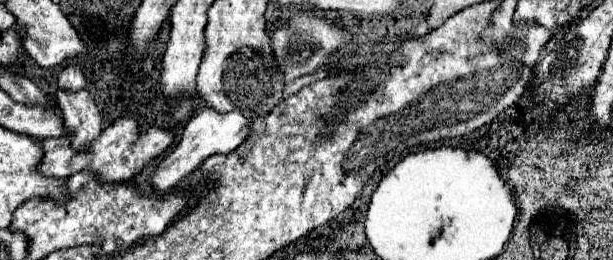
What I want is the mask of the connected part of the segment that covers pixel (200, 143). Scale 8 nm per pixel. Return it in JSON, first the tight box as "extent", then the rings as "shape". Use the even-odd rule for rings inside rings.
{"extent":[150,107,248,193],"shape":[[[208,107],[202,109],[198,115],[194,115],[186,123],[178,145],[172,151],[168,151],[162,157],[162,161],[156,165],[156,171],[150,175],[152,189],[158,193],[164,193],[164,191],[172,189],[178,181],[182,181],[186,175],[190,175],[206,157],[216,155],[216,153],[234,151],[240,145],[240,141],[246,137],[246,125],[248,125],[248,119],[238,111],[216,113],[214,109],[208,109]]]}

